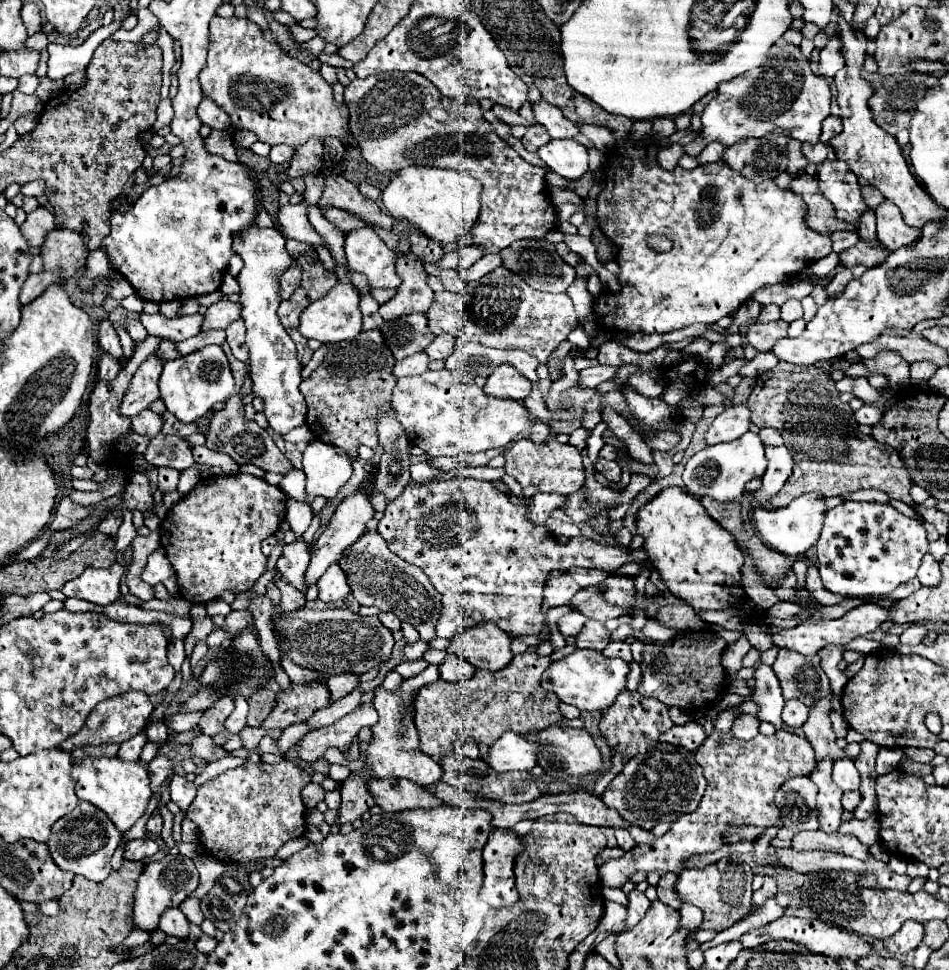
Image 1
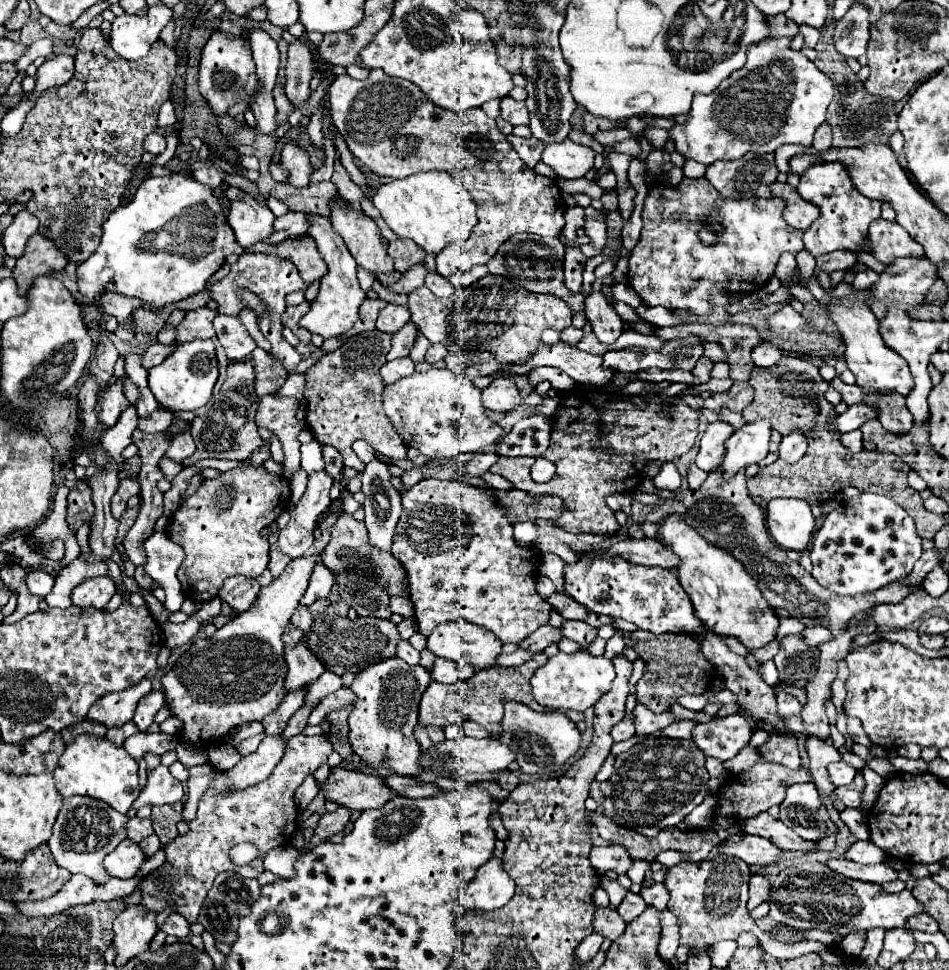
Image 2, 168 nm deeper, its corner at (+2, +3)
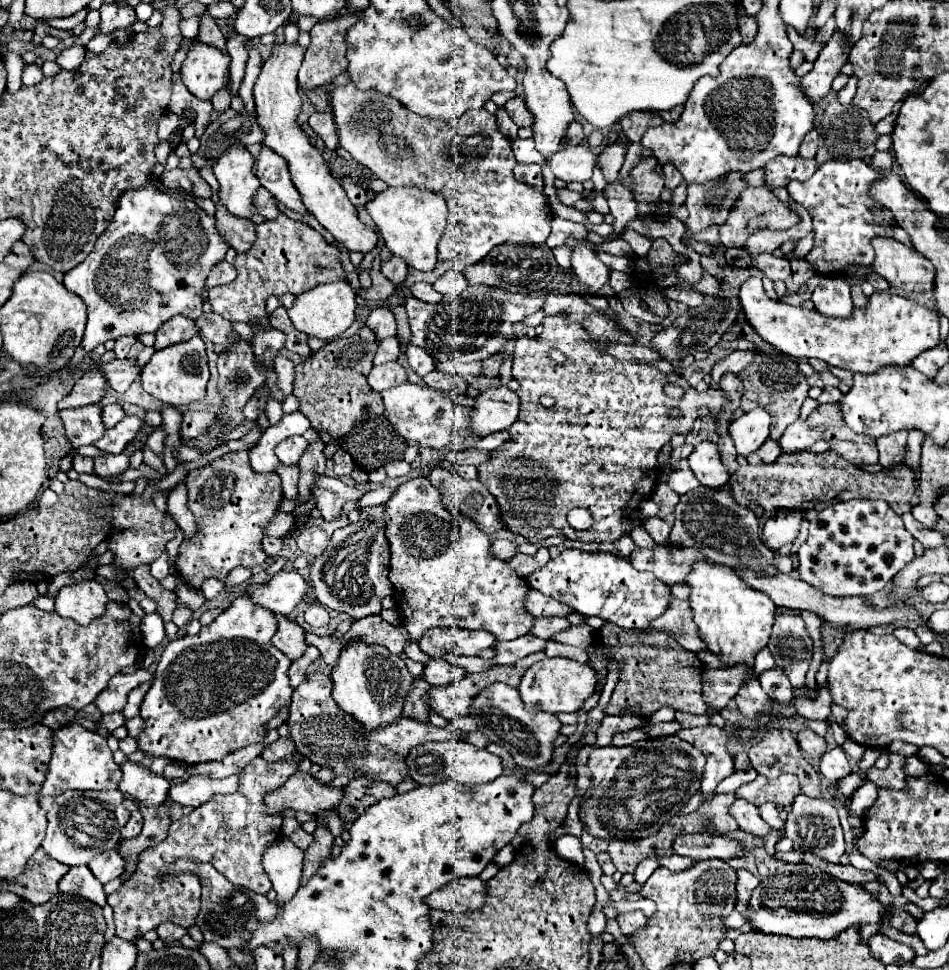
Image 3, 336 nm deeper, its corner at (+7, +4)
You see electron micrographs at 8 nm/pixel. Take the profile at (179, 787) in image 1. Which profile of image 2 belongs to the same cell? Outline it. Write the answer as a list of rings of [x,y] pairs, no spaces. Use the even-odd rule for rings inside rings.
[[[159,764],[157,768],[147,772],[147,784],[137,796],[133,806],[139,810],[141,806],[159,806],[173,804],[183,798],[183,784],[169,774],[169,768]]]

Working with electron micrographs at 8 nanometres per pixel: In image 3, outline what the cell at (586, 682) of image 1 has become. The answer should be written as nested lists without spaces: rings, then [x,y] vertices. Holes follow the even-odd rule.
[[[552,657],[534,663],[522,677],[518,687],[522,701],[528,707],[540,707],[548,713],[572,713],[582,707],[582,703],[594,693],[598,683],[598,673],[592,669],[590,663],[580,663],[568,657]]]

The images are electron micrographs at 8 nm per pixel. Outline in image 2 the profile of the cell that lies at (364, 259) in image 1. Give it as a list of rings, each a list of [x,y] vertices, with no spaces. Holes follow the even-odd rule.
[[[345,202],[339,206],[329,204],[329,212],[329,220],[335,232],[343,238],[359,266],[373,274],[393,272],[393,260],[387,254],[385,238],[369,216]]]

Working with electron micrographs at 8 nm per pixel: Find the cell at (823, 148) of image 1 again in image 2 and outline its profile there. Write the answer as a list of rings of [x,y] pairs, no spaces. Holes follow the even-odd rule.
[[[797,154],[789,160],[789,166],[791,166],[791,174],[801,174],[805,172],[809,166],[811,166],[811,156],[805,156],[805,154]]]

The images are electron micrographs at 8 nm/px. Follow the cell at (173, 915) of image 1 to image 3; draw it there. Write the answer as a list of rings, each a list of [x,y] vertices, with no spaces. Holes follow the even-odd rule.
[[[172,921],[162,923],[162,925],[160,925],[156,931],[158,931],[158,937],[164,941],[164,945],[172,945],[172,943],[180,941],[180,939],[182,939],[182,937],[188,933],[188,929],[180,927],[180,925],[172,923]]]

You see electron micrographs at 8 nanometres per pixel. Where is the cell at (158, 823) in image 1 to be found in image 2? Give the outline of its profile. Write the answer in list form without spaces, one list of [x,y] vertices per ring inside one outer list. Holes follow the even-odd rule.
[[[131,818],[127,822],[127,838],[133,842],[141,842],[143,838],[153,834],[153,826],[151,820],[143,820],[143,818]]]

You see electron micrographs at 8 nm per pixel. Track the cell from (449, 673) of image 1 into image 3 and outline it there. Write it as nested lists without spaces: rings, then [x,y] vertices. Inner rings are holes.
[[[430,659],[424,667],[424,679],[432,685],[432,687],[438,687],[438,685],[450,685],[450,683],[456,683],[460,681],[462,677],[466,675],[466,671],[446,659]]]

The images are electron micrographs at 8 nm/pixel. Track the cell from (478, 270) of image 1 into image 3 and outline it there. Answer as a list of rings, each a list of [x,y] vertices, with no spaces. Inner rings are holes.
[[[450,269],[434,285],[444,297],[458,297],[468,287],[468,279],[460,271]]]

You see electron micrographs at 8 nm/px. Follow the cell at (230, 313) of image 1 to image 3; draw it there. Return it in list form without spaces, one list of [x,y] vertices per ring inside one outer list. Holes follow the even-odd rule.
[[[176,315],[170,321],[166,321],[158,331],[156,331],[156,349],[164,349],[182,341],[188,341],[196,335],[196,323],[184,315]]]

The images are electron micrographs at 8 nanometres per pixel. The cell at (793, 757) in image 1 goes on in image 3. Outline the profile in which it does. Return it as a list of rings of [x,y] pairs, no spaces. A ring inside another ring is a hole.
[[[758,775],[752,783],[746,783],[740,787],[736,791],[736,797],[746,799],[756,807],[768,801],[788,807],[794,795],[798,793],[800,793],[800,785],[798,785],[798,779],[792,775],[780,775],[778,779],[768,779],[764,775]]]

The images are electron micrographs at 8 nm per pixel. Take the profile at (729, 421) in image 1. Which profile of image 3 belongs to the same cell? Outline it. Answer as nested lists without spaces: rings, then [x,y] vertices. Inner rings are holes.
[[[706,439],[694,447],[692,455],[688,457],[688,463],[690,463],[690,469],[694,471],[694,475],[698,477],[698,481],[706,487],[720,487],[730,477],[730,473],[726,471],[726,467],[720,461],[718,443],[714,443],[710,439]]]

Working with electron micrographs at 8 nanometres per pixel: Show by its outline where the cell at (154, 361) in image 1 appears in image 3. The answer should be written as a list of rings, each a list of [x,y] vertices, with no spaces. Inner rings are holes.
[[[84,405],[80,409],[64,409],[60,411],[60,417],[64,421],[66,435],[74,447],[80,445],[92,445],[104,435],[104,423],[102,423],[102,405]]]

